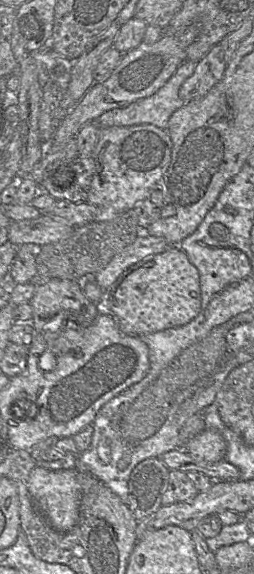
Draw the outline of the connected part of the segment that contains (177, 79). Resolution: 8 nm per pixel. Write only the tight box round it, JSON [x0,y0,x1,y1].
[93,61,196,130]

